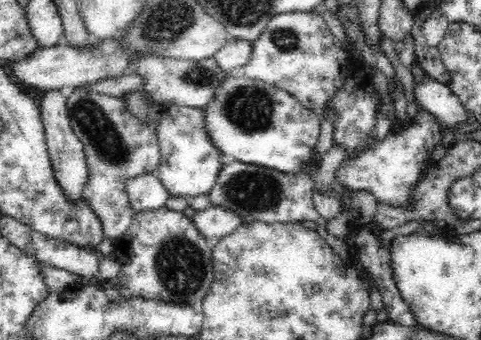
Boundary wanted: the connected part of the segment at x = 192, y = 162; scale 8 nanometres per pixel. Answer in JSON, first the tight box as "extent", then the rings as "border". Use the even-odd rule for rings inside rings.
{"extent":[155,104,225,200],"border":[[[171,104],[161,110],[155,128],[160,145],[160,163],[155,173],[166,185],[170,197],[175,195],[191,200],[207,194],[218,180],[225,159],[206,128],[206,110]]]}

